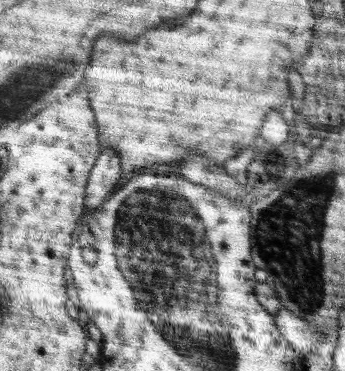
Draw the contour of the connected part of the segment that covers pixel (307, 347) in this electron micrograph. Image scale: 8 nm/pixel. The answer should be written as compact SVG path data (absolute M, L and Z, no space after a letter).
M281 307L275 315L275 322L280 330L280 335L295 347L300 355L306 355L315 350L318 342L322 340L322 333L316 333L316 330L300 316Z

